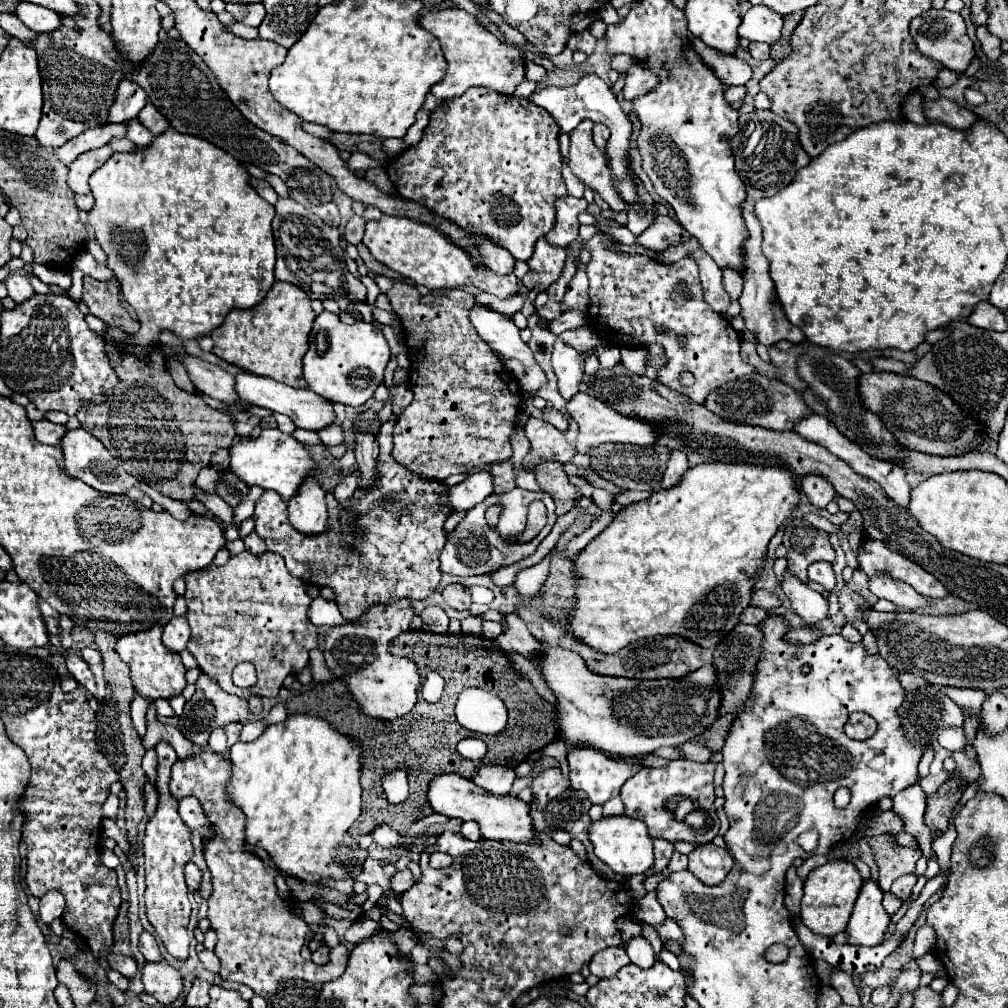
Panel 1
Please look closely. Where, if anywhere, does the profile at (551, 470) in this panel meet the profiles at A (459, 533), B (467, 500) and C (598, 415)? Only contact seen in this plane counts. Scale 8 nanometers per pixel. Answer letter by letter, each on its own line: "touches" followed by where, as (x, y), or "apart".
A: touches (553, 501)
B: apart
C: apart

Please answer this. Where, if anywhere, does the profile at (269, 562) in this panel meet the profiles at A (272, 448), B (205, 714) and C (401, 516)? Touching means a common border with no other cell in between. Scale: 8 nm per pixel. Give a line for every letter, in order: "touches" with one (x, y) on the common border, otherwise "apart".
A: apart
B: touches (222, 688)
C: touches (286, 566)

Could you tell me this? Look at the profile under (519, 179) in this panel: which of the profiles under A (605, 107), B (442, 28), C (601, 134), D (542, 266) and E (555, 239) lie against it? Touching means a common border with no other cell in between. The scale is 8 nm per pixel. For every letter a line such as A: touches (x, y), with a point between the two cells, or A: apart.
A: touches (548, 113)
B: touches (478, 86)
C: apart
D: touches (534, 247)
E: touches (555, 213)

